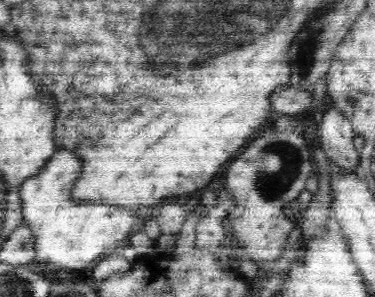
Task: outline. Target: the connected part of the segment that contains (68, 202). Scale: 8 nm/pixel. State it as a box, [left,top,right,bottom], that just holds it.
[19,150,141,274]

